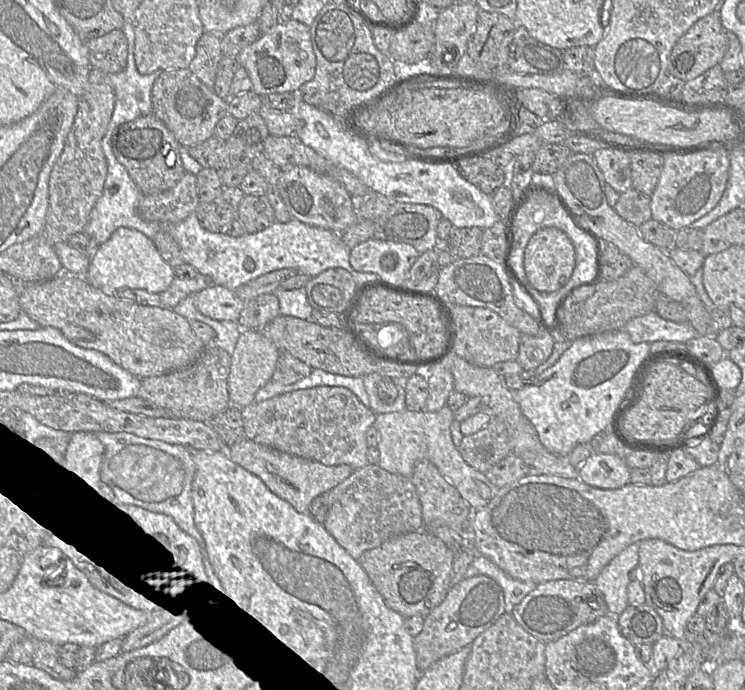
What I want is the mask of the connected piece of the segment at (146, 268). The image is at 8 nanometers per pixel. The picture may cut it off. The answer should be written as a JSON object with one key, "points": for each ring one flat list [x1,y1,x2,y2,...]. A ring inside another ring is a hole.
{"points":[[119,227,90,259,85,279,92,287,104,291,130,288,160,294,174,277,173,268,162,259,151,239,133,228]]}

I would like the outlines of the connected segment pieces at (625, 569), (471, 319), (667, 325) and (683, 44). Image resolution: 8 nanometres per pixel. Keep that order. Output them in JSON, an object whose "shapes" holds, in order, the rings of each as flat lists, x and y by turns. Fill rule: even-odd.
{"shapes":[[[639,542,633,543,614,557,594,580,602,594,608,613,617,617,629,605,628,586,630,573,638,569]],[[450,305,452,351,468,363,492,368,496,363,516,360,521,333,494,311,483,307]],[[655,311,631,319,624,327,633,343,670,341,686,342,699,336,695,328,688,322,676,323,665,320]],[[720,12,699,19,675,44,669,58,668,75,685,83,719,65,729,47,727,31,722,26]]]}

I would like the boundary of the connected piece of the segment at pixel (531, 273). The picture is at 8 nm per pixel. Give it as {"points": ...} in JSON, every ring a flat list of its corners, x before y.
{"points":[[556,227,537,230,525,248,524,270,530,285,540,292,554,292,570,279,576,264,575,248,565,232]]}

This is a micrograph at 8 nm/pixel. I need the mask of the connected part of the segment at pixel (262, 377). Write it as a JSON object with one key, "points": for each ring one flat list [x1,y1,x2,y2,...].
{"points":[[242,330,233,353,230,355,230,367,227,377,229,405,243,409,254,402,257,391,271,380,279,357,275,344,257,330]]}

